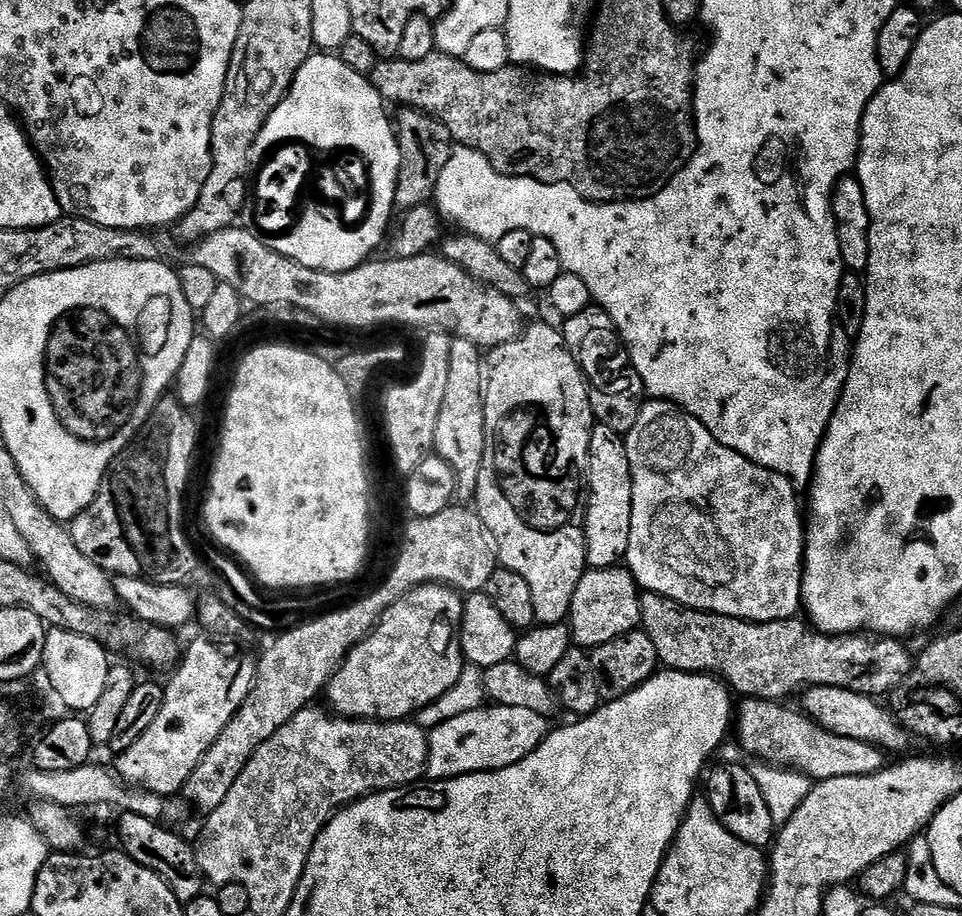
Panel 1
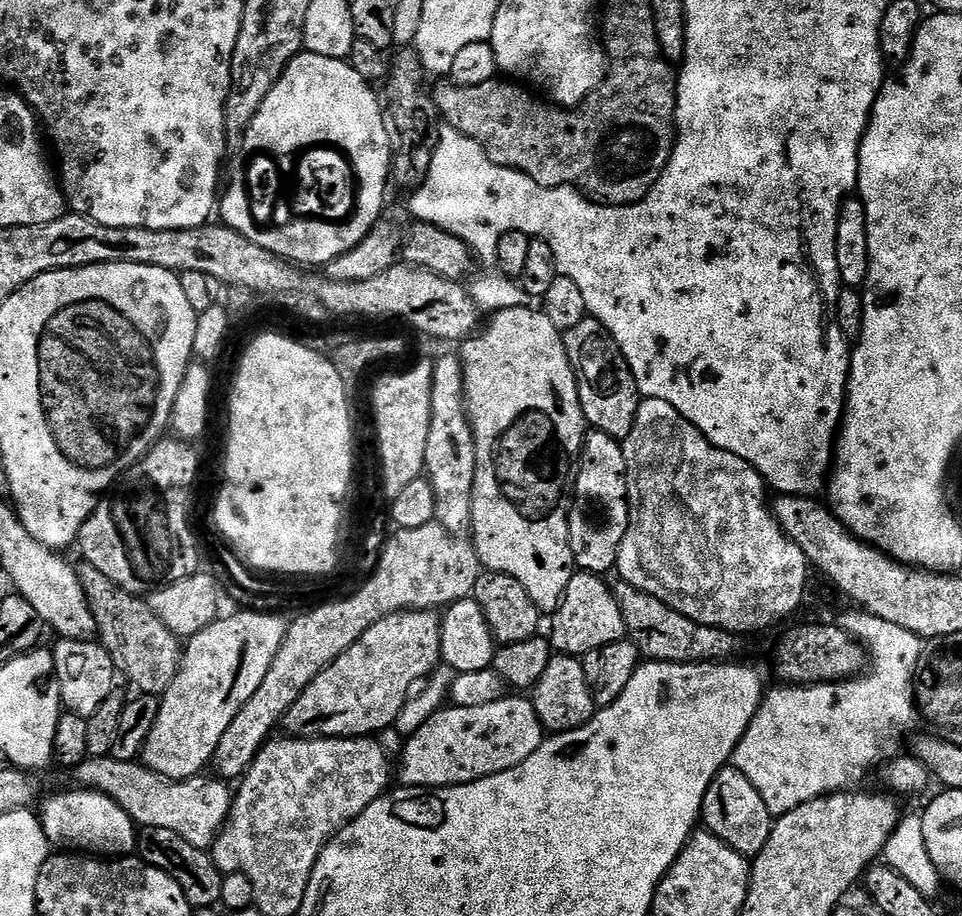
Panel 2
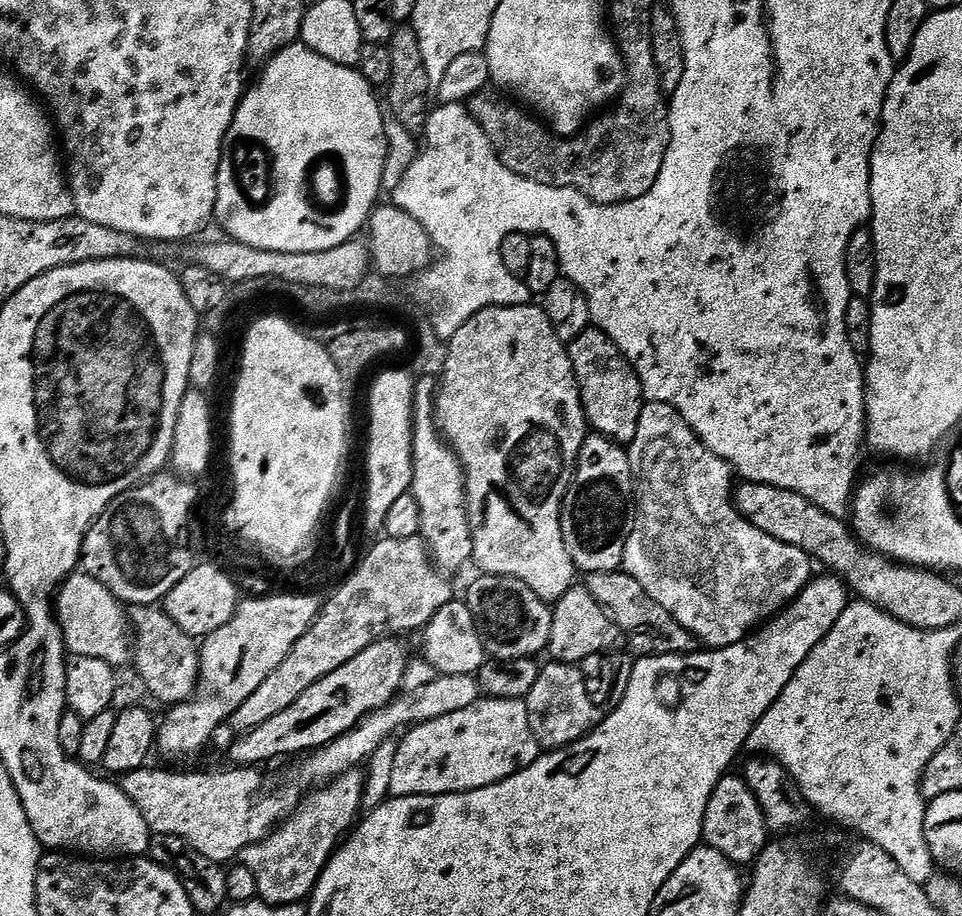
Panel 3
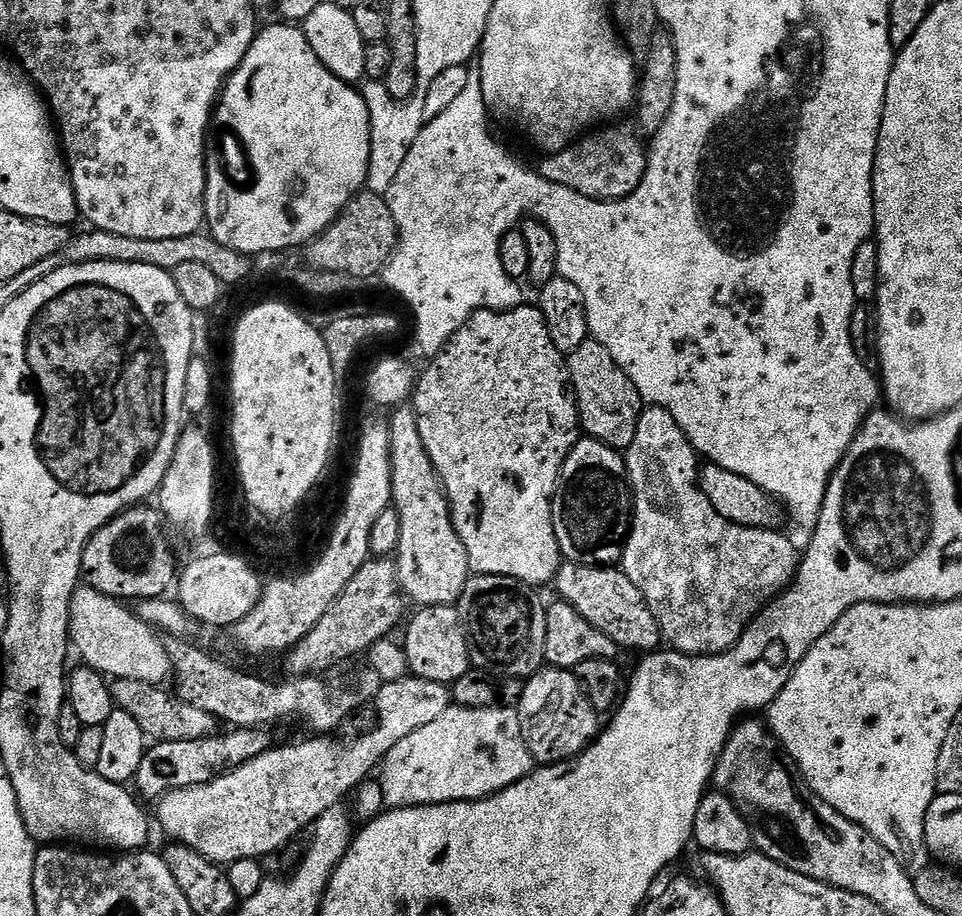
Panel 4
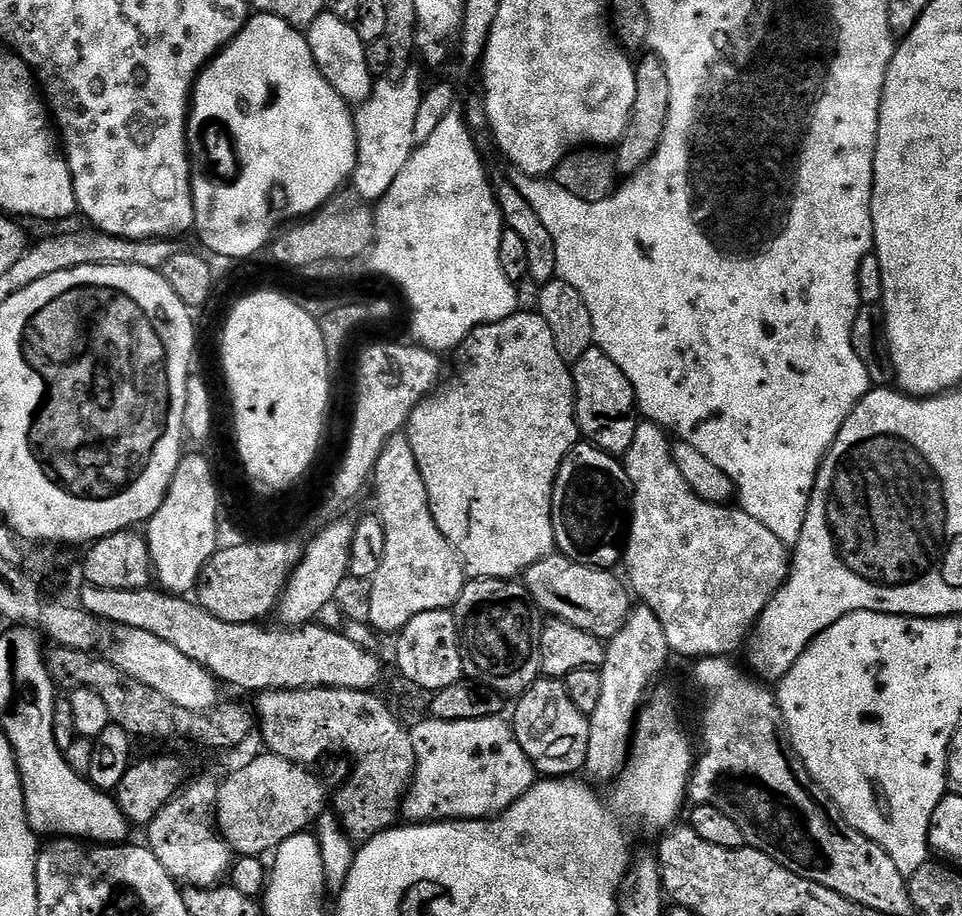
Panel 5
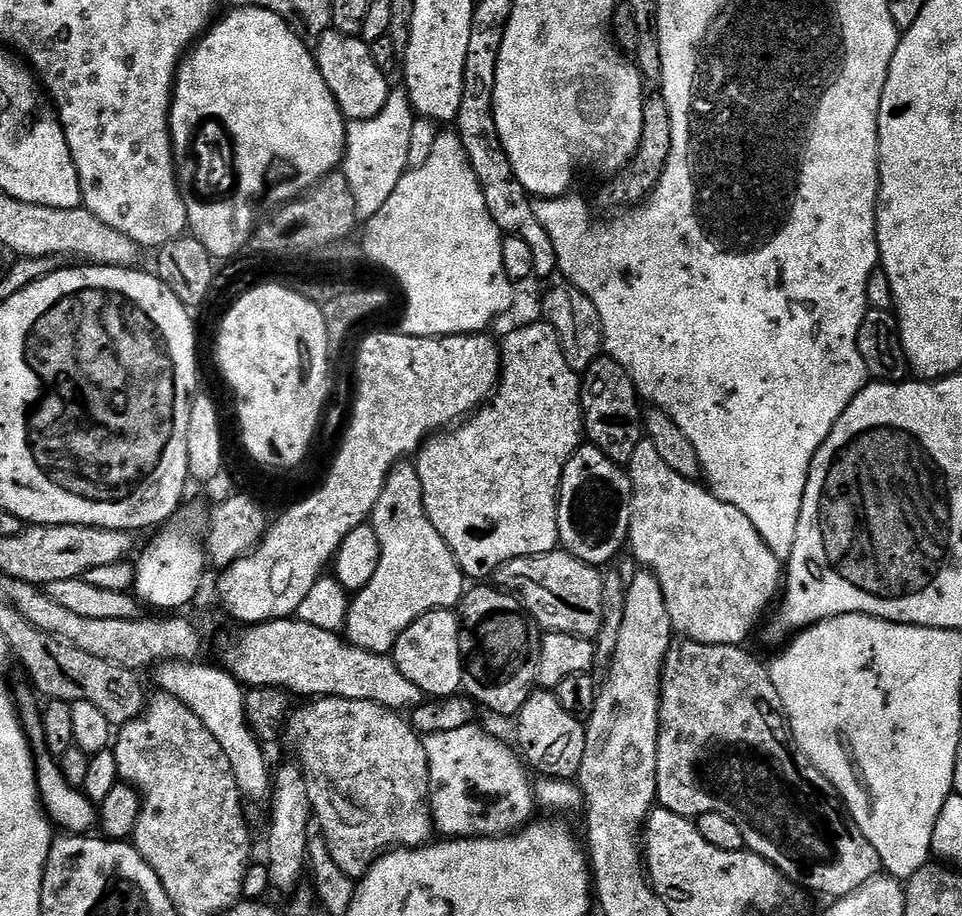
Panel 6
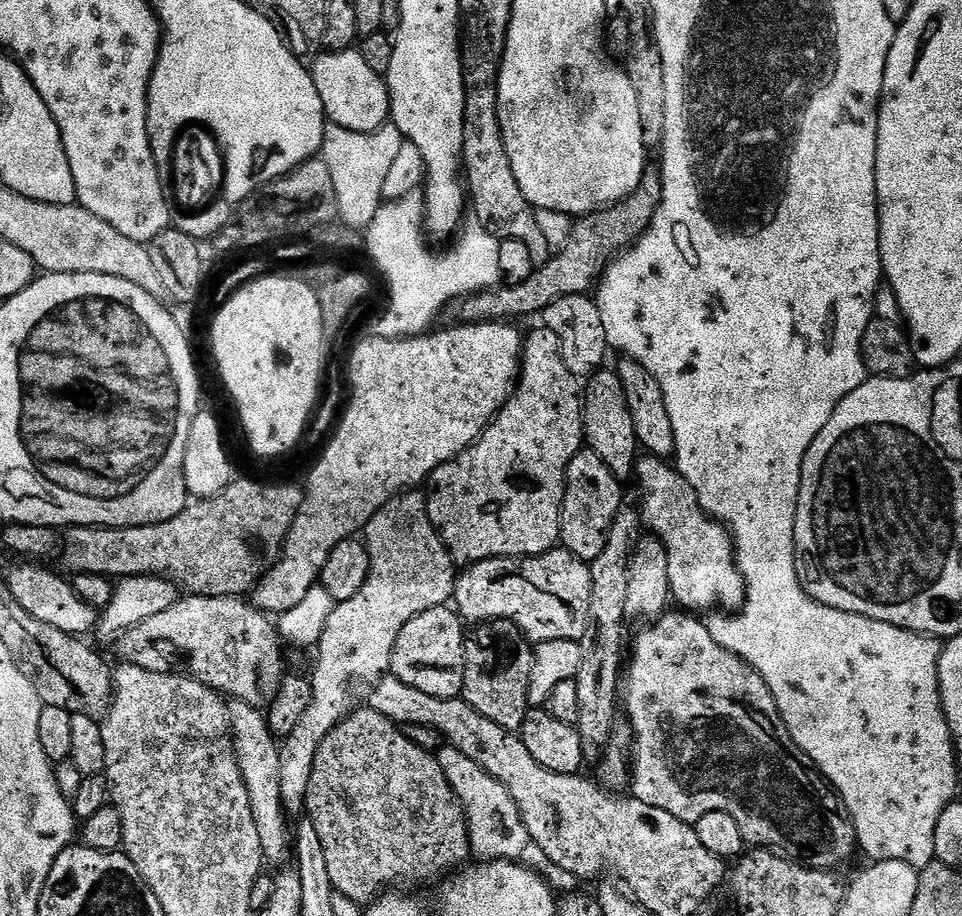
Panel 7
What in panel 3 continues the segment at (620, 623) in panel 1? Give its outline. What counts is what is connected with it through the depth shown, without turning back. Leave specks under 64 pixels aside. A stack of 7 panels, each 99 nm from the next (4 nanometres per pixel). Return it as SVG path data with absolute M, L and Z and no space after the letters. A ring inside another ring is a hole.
M573 586L570 590L566 590L566 594L562 594L562 598L556 601L552 608L552 625L550 626L550 642L546 649L547 655L553 661L562 664L580 665L586 658L590 658L590 654L598 654L599 652L609 653L617 647L616 643L621 643L620 628L608 616L603 606L600 605L584 586Z

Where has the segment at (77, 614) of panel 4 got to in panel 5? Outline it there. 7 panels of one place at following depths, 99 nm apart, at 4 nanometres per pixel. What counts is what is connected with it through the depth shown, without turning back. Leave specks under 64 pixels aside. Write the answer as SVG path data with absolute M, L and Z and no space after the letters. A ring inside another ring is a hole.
M116 628L114 634L116 634L116 641L112 644L110 663L118 670L122 670L130 678L158 690L158 694L170 698L170 702L174 702L174 706L182 706L186 710L205 714L217 707L218 681L216 677L202 666L198 666L198 662L186 658L186 654L182 654L182 650L174 650L174 646L170 646L170 642L162 642L162 638L154 638L154 634L146 634L146 630Z

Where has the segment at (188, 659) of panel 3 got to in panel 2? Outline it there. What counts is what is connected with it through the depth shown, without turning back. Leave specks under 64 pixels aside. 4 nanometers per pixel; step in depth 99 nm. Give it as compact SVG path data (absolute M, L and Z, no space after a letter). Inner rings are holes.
M84 562L79 565L80 585L94 614L96 636L110 654L117 673L136 687L135 691L159 697L174 682L180 669L181 641L150 610L147 599L119 588L102 570Z

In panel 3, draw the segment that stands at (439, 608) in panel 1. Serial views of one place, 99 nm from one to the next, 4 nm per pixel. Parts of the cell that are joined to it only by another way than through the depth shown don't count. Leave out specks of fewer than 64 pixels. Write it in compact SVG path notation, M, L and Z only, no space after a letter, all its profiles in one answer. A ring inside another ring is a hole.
M396 638L375 640L362 650L362 654L354 654L354 658L338 666L338 670L330 670L326 678L318 678L318 682L314 682L314 686L304 691L295 702L290 702L282 714L274 714L274 718L262 722L262 726L254 726L254 730L239 733L228 752L231 763L251 768L268 764L279 756L299 757L315 752L346 734L362 717L396 699L410 663L410 655L400 642Z

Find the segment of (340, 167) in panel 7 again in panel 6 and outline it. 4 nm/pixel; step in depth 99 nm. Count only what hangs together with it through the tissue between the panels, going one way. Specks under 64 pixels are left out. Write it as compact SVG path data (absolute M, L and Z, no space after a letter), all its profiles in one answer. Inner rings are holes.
M396 86L389 91L388 101L374 118L347 121L342 171L350 186L353 208L359 221L368 221L382 208L407 172L410 137L417 119L407 92Z

